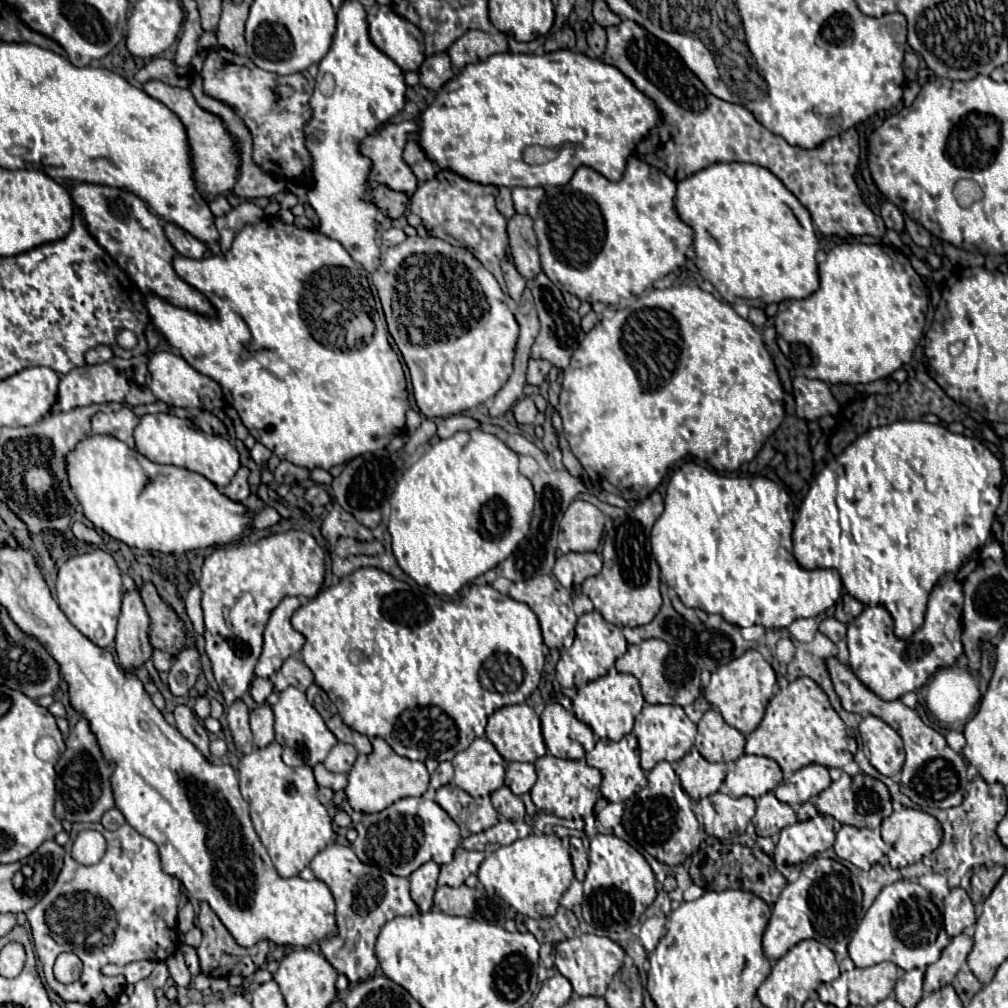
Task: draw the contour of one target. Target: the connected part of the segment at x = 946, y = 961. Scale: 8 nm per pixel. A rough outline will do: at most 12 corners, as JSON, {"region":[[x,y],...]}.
{"region":[[954,936],[940,960],[926,968],[924,990],[950,984],[972,950],[972,938]]}

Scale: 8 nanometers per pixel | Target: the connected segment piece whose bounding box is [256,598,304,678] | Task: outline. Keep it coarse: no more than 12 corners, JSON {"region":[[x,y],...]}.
{"region":[[284,598],[270,614],[256,676],[270,678],[298,654],[304,636],[290,624],[300,606]]}

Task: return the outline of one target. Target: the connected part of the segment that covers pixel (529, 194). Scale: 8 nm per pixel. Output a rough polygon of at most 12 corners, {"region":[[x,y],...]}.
{"region":[[512,188],[518,214],[536,218],[544,188]]}

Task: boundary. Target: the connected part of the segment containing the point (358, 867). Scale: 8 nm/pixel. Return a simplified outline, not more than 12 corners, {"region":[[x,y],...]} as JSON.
{"region":[[338,842],[310,868],[336,900],[320,952],[350,982],[372,978],[380,928],[418,906],[408,878]]}

